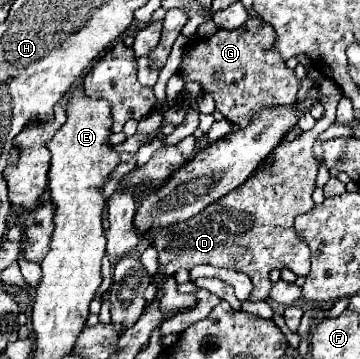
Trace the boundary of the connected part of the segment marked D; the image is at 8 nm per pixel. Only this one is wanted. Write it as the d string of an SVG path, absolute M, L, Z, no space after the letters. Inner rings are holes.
M324 80L320 84L324 88L324 96L328 96L328 100L324 100L324 118L316 122L316 126L310 132L304 132L298 138L292 140L284 140L272 154L272 158L268 160L266 168L256 170L256 174L252 174L240 188L236 188L234 192L226 194L224 198L220 198L218 202L206 206L200 214L172 224L172 226L164 226L164 228L154 228L154 240L152 246L158 252L158 274L162 278L170 278L174 276L178 270L192 270L198 264L210 264L210 266L220 266L220 268L230 268L236 272L244 272L250 276L250 280L254 282L254 298L256 300L266 300L270 294L270 286L272 282L268 280L270 270L278 268L288 268L292 270L296 276L308 276L310 272L310 248L308 244L300 242L296 230L294 230L294 218L312 210L314 202L312 202L312 192L314 192L314 182L316 182L316 174L318 174L318 160L312 156L312 144L318 138L318 134L322 134L324 130L328 130L328 126L334 122L334 114L336 114L336 106L340 102L340 96L336 96L336 92L340 92L336 88L336 84L332 80Z

